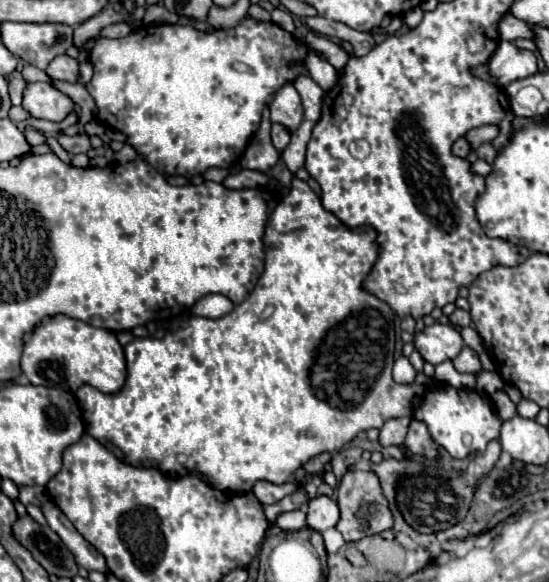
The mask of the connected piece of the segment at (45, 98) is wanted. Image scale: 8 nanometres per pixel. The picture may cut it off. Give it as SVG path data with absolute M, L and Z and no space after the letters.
M28 82L24 88L22 106L32 118L60 122L72 112L74 102L48 82Z

